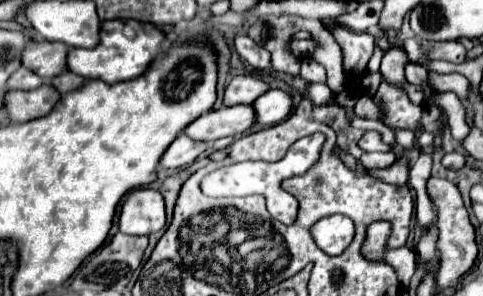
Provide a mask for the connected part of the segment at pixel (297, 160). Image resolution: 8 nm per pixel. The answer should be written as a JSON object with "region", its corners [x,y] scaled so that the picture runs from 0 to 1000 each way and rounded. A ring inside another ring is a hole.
{"region":[[[667,449],[625,463],[596,503],[592,530],[584,537],[584,564],[576,564],[576,578],[584,578],[588,598],[629,591],[638,578],[638,564],[646,564],[658,544],[671,476],[675,476],[675,463]]]}

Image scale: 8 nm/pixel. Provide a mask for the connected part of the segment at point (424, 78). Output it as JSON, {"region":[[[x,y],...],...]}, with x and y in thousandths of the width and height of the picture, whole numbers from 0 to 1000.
{"region":[[[841,213],[836,220],[836,253],[849,280],[857,287],[882,287],[886,280],[886,247],[878,226],[865,226],[865,220],[853,220],[853,213]]]}

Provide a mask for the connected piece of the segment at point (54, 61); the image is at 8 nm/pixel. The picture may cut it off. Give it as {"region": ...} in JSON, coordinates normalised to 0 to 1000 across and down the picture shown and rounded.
{"region":[[[62,139],[46,179],[46,220],[87,267],[112,267],[141,233],[141,152],[104,139]]]}

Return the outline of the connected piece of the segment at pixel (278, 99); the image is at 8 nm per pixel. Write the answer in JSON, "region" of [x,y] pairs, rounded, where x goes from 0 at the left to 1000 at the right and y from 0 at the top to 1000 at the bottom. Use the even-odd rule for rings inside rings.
{"region":[[[559,301],[551,307],[551,321],[542,321],[530,348],[530,436],[551,436],[563,429],[571,416],[584,416],[609,368],[605,355],[605,328],[600,314],[584,307],[584,301]]]}

